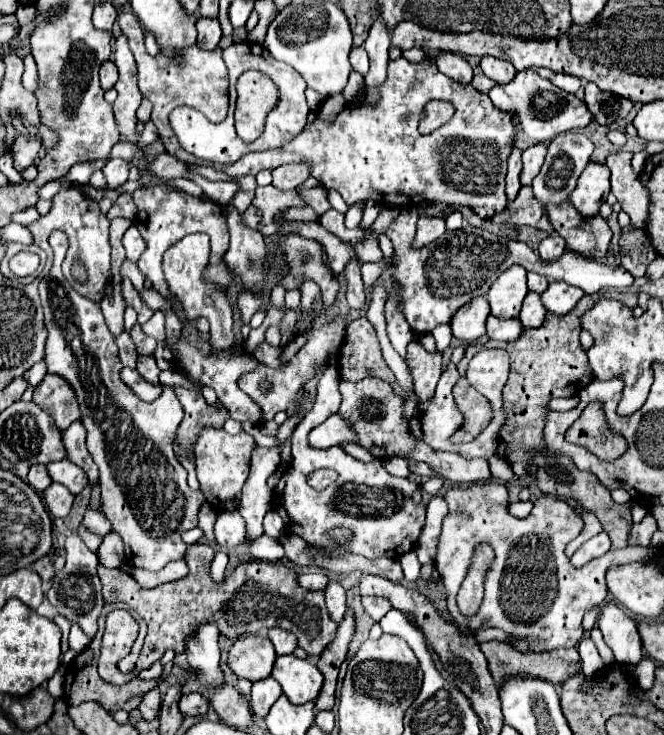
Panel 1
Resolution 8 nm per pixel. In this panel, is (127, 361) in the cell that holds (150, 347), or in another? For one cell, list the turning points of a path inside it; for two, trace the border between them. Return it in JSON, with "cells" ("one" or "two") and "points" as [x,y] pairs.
{"cells":"two","points":[[129,332],[130,337],[132,338],[134,345],[136,346],[137,354],[139,356]]}

